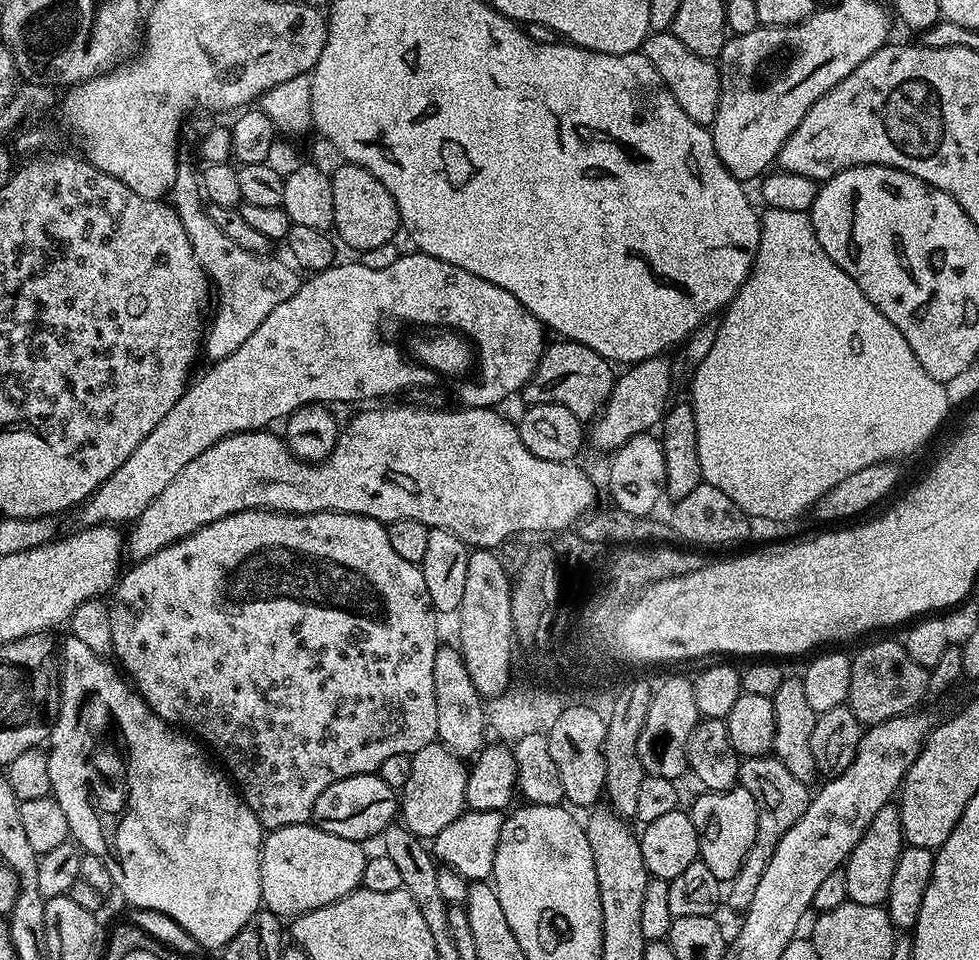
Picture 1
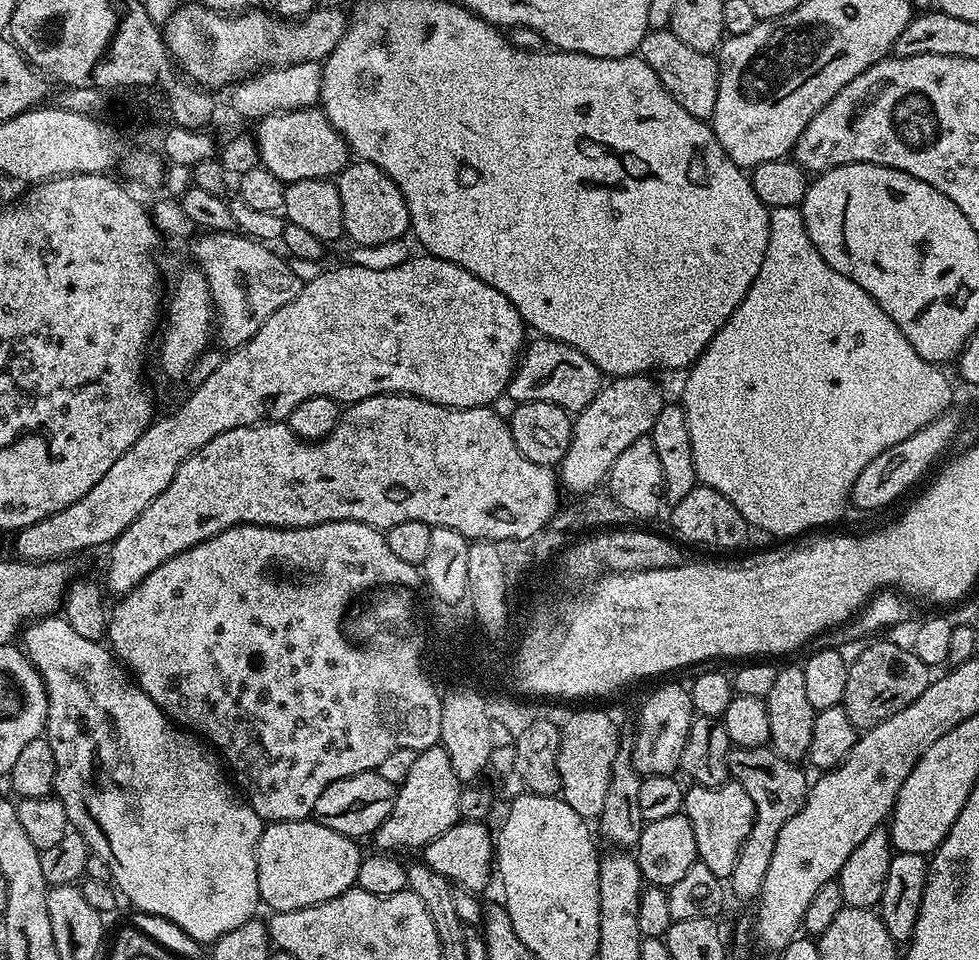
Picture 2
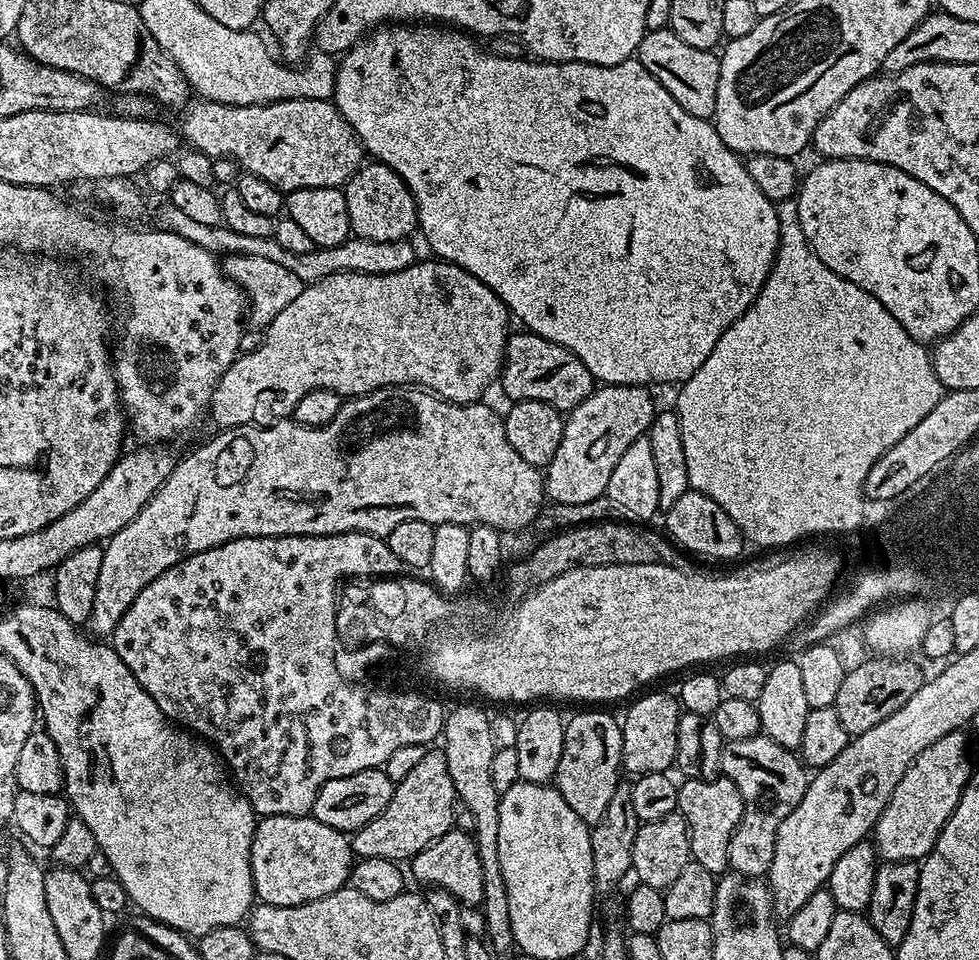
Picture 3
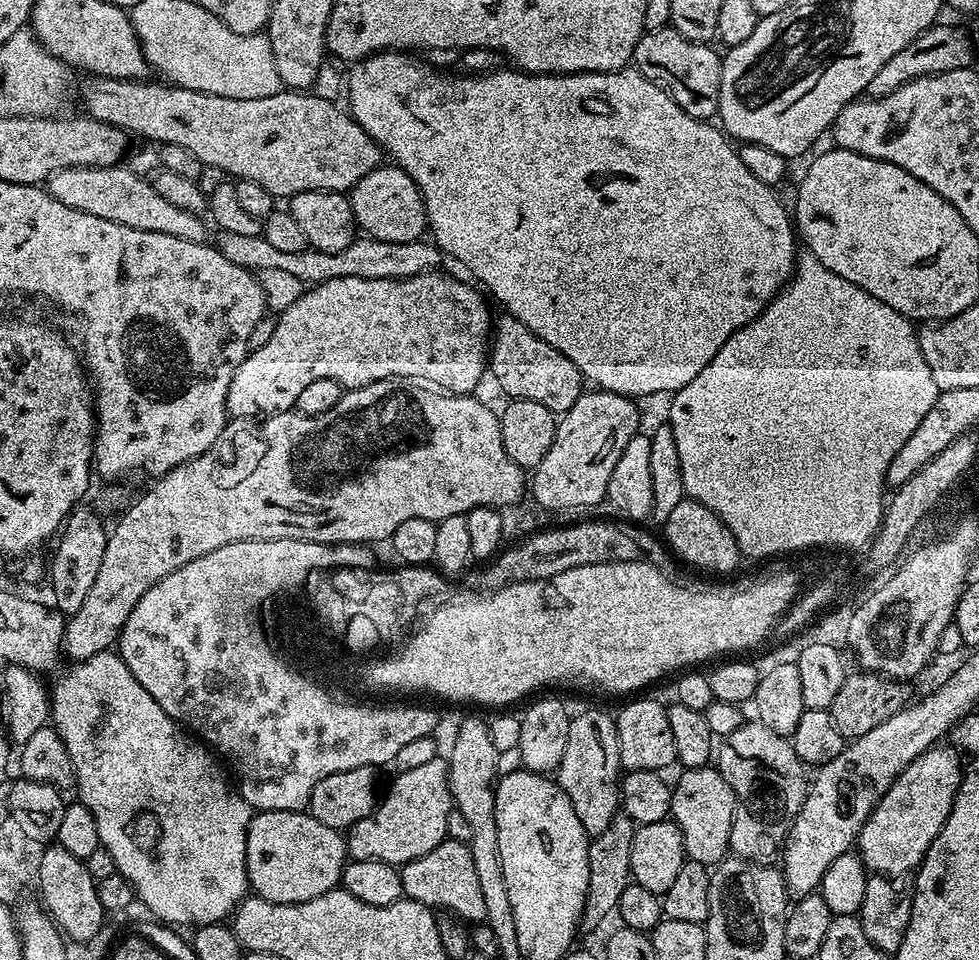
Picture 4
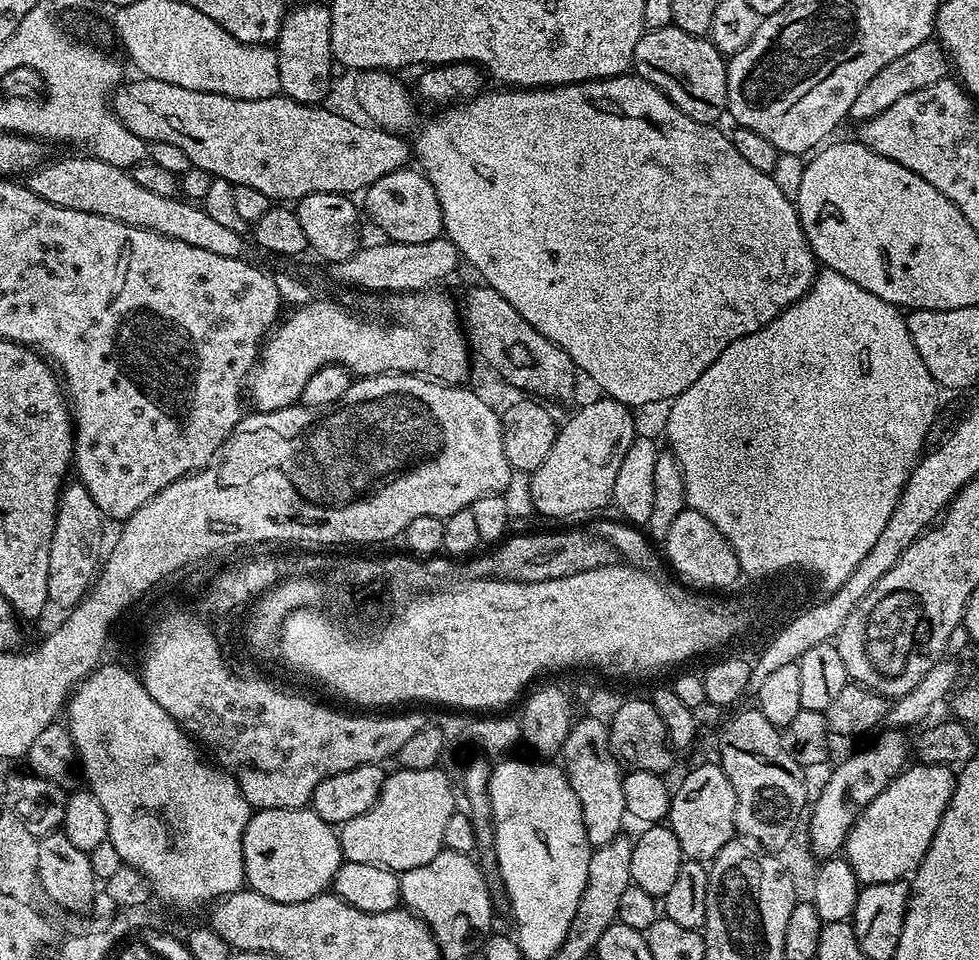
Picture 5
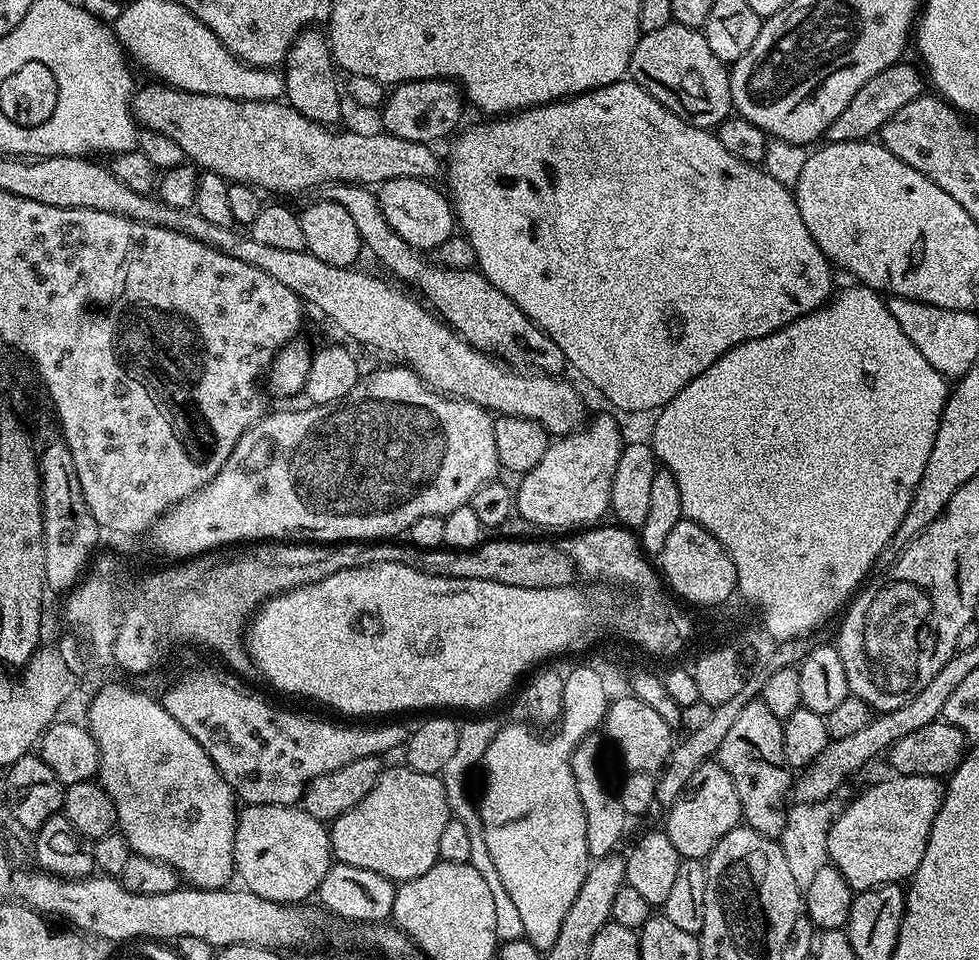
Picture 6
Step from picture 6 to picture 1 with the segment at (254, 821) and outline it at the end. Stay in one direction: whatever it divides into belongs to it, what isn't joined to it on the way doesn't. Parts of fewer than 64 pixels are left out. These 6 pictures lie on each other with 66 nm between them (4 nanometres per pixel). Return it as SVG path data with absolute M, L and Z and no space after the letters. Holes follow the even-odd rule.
M311 822L271 829L260 851L263 907L281 918L295 918L338 902L362 885L366 852L360 848L357 841L338 838Z

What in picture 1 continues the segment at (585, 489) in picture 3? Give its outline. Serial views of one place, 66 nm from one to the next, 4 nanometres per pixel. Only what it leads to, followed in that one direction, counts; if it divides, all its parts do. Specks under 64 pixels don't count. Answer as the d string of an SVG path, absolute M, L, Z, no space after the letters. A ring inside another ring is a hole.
M655 356L631 365L617 375L602 414L591 421L590 444L611 454L634 438L634 434L652 432L659 425L669 407L668 395L672 392L672 368L666 361L664 356Z

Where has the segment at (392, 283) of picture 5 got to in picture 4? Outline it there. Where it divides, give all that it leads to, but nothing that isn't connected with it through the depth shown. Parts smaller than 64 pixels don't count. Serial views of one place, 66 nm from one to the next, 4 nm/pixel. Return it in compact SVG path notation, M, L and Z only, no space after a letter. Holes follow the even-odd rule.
M217 231L214 236L214 246L226 258L230 258L230 262L234 262L234 266L242 266L249 270L255 270L257 273L269 272L270 270L287 270L290 274L294 274L294 278L298 278L305 284L311 286L321 284L330 278L388 278L390 280L401 280L402 278L410 278L417 276L429 270L436 270L441 267L442 253L435 243L427 242L423 239L414 242L382 242L381 240L373 240L371 238L358 238L350 246L346 246L346 250L342 250L338 254L326 254L319 252L316 248L307 248L305 252L298 254L285 254L282 250L278 250L275 246L270 246L270 242L264 240L263 235L251 236L250 234L230 234L229 232Z

